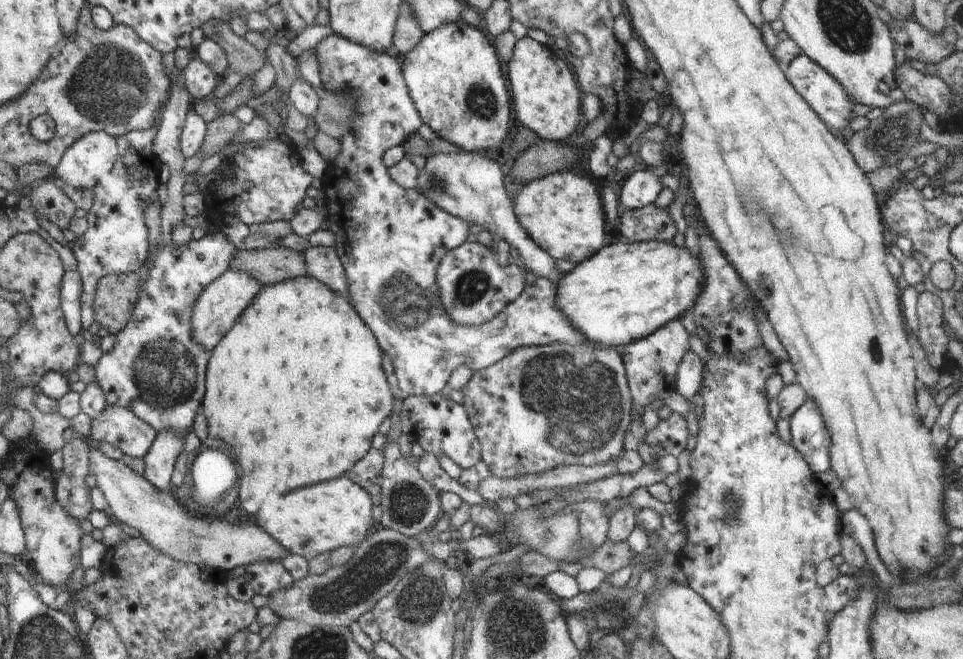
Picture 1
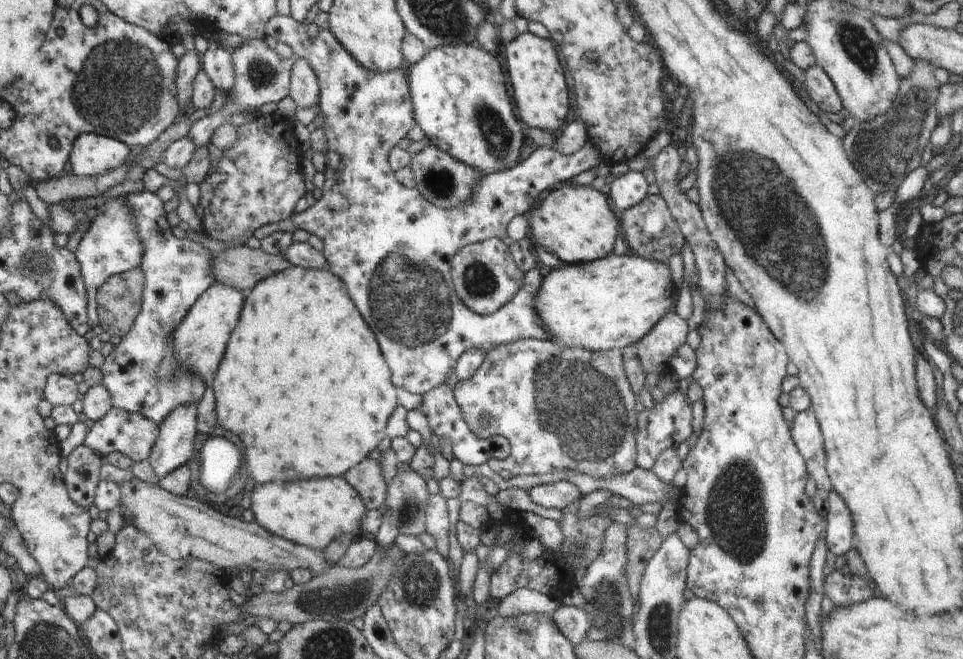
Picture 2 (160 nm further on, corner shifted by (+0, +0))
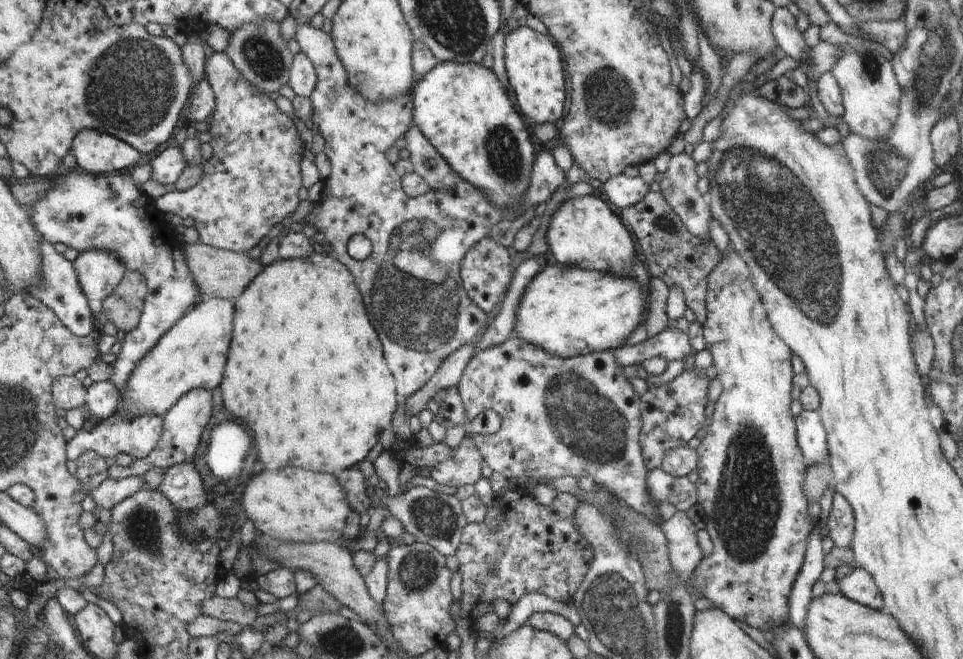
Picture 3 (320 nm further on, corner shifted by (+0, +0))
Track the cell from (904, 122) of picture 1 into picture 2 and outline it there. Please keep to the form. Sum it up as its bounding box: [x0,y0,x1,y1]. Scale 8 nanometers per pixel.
[842,60,942,196]

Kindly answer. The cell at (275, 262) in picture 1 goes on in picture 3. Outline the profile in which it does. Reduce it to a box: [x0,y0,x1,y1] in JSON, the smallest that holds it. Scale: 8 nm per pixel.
[182,243,264,301]

